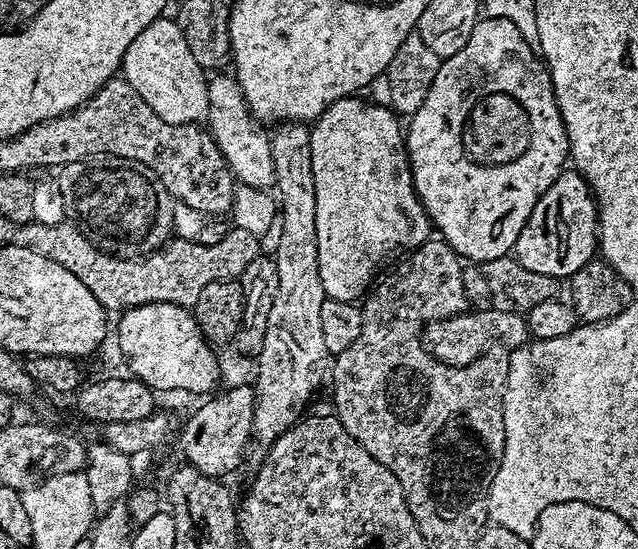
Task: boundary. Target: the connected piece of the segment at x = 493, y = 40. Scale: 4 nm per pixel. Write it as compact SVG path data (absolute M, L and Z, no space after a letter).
M501 17L480 19L475 29L469 34L465 46L457 50L457 54L446 57L440 63L437 74L433 78L433 84L429 86L429 92L425 94L425 100L421 102L419 109L409 117L408 124L411 125L406 125L405 128L405 147L407 163L411 166L411 183L415 186L415 194L424 211L427 212L434 231L467 262L482 262L508 255L514 249L533 206L539 201L539 195L558 178L569 160L567 131L559 113L559 106L555 102L551 73L548 72L546 63L537 55L536 49L528 45L525 38L521 36L521 31L517 30L517 26Z

